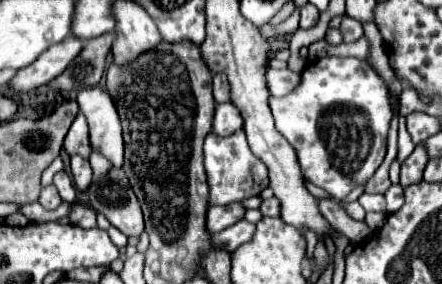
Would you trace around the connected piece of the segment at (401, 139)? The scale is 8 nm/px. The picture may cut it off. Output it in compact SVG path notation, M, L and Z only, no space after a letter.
M400 118L400 134L398 134L398 162L402 164L414 150L414 142L410 140L410 134L406 132L406 122Z

